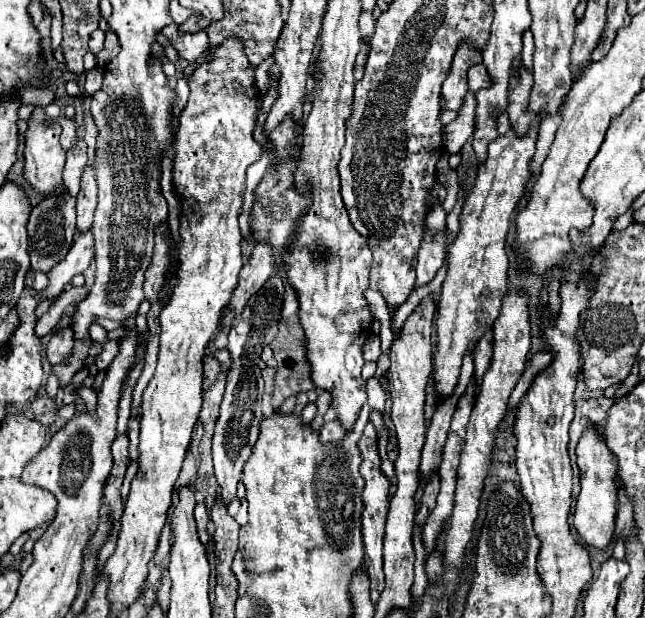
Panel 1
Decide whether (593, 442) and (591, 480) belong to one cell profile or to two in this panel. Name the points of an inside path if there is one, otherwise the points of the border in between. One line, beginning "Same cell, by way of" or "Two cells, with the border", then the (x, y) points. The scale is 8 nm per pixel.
Same cell, by way of (589, 461)

